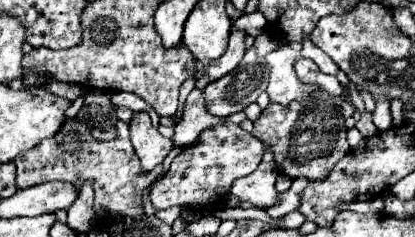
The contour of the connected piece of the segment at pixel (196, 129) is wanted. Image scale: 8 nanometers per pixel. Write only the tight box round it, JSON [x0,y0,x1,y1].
[174,88,226,146]

